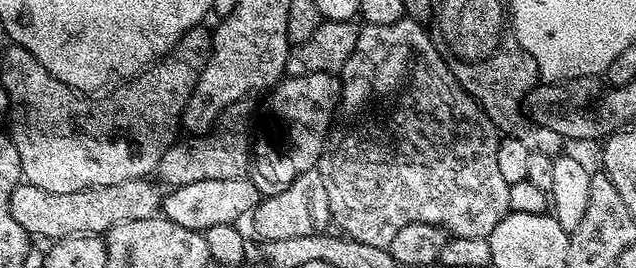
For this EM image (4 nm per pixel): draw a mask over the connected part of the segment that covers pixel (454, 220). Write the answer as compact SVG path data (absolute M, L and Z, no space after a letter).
M406 17L398 19L393 25L363 25L359 28L355 51L345 61L341 72L341 102L337 111L343 114L343 120L338 120L337 126L330 132L325 144L325 153L319 156L317 170L325 181L325 193L329 193L329 213L331 223L339 226L347 239L355 239L365 245L390 248L391 242L410 223L427 223L429 226L442 229L454 238L487 239L497 229L497 225L511 211L509 205L509 185L497 165L497 145L501 138L498 128L486 115L469 92L458 83L449 65L443 60L436 40L427 36L428 28L422 23Z

